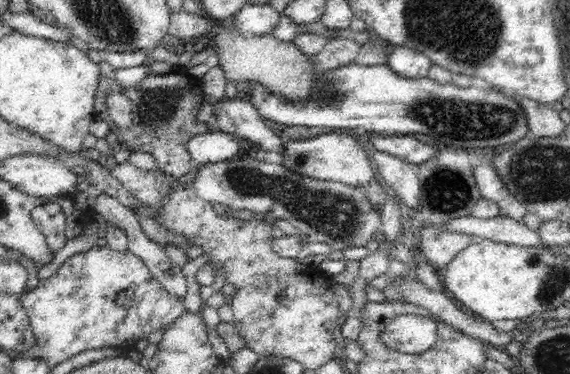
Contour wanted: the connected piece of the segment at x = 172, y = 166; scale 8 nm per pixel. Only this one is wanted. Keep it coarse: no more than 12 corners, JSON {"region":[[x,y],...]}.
{"region":[[147,74],[125,94],[135,104],[120,143],[149,152],[172,179],[192,172],[187,143],[202,79]]}

